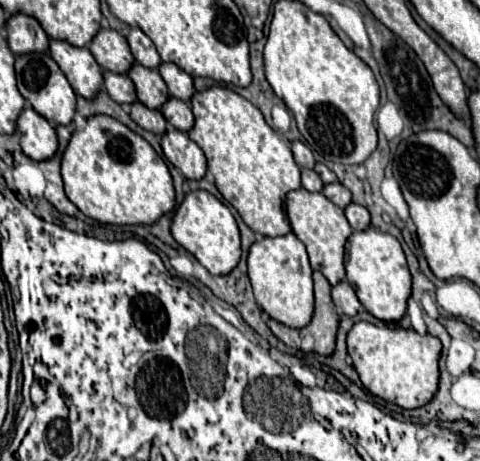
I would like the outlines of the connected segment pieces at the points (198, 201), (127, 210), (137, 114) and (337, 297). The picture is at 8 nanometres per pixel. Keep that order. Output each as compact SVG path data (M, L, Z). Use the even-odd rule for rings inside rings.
M199 189L199 193L189 191L185 195L183 203L177 207L171 219L171 235L213 275L225 275L231 269L235 269L239 263L241 241L239 241L239 229L235 217L215 195L203 189Z
M91 115L81 131L73 131L61 159L65 195L87 217L111 225L155 223L175 205L173 179L155 149L121 121L109 115Z
M135 101L135 103L131 105L131 113L129 113L129 115L131 115L131 119L133 119L139 127L143 127L143 129L155 133L155 135L163 135L163 133L165 133L167 121L165 121L165 117L161 115L161 111L149 109L149 107L145 107L143 103Z
M345 279L331 289L331 297L333 297L333 303L335 303L337 311L345 313L349 317L353 317L359 311L359 307L361 307L361 303L359 303L353 287Z

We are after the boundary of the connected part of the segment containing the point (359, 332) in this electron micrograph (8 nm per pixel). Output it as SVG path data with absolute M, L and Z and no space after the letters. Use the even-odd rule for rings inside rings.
M357 321L347 333L347 351L363 387L373 395L397 403L403 409L415 409L433 399L439 381L437 361L441 353L441 341L437 337L429 333L419 335L413 329Z

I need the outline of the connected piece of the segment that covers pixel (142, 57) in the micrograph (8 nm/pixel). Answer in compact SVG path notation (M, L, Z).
M131 29L127 35L127 43L131 47L131 53L135 57L135 61L139 61L141 65L149 67L149 69L157 69L157 65L161 63L159 53L153 45L153 41L141 31L141 29Z

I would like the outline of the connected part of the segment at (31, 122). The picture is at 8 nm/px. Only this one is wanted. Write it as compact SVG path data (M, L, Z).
M25 105L17 119L15 135L23 153L35 161L45 161L57 151L57 135L53 125L41 117L31 105Z

